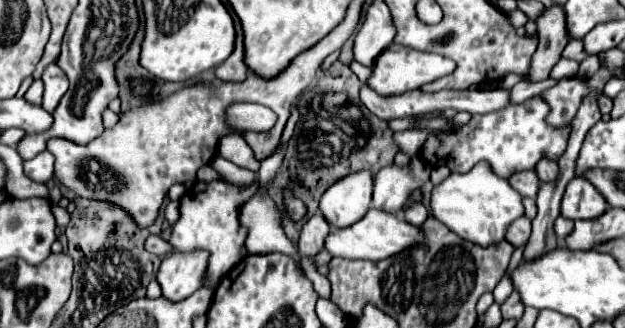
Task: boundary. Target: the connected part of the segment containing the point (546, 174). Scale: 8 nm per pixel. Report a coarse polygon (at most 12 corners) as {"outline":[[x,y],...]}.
{"outline":[[540,161],[534,169],[540,181],[554,181],[556,161]]}

